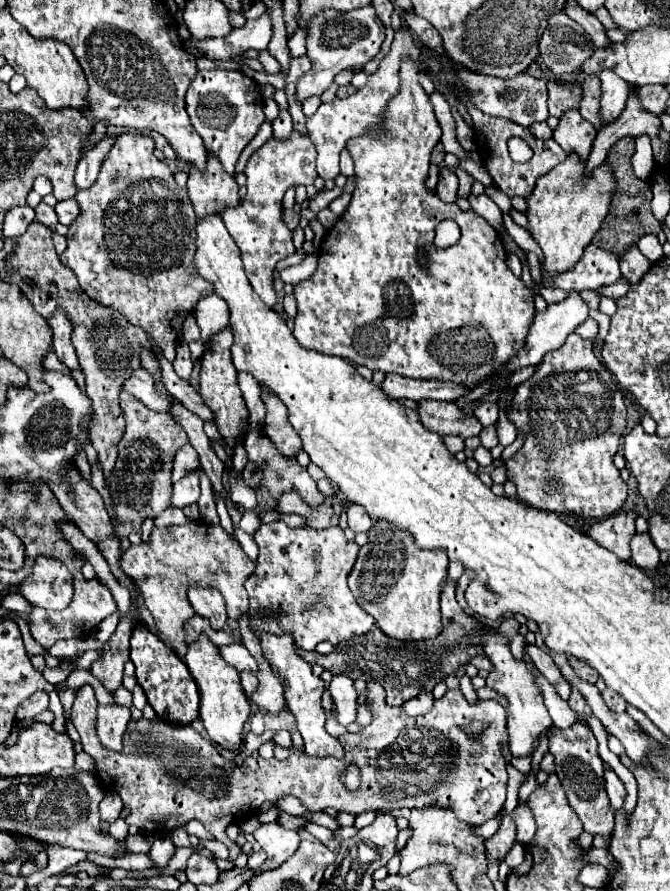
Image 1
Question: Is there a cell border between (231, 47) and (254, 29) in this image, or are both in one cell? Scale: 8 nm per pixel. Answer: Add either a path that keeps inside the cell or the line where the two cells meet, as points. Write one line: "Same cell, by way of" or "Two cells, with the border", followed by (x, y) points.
Same cell, by way of (244, 40)

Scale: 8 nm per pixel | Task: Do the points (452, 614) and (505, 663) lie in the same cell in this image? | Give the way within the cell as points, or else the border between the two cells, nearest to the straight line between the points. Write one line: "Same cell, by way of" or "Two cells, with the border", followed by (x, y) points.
Two cells, with the border (486, 656), (483, 650), (484, 646), (482, 645), (482, 637), (486, 631), (504, 634), (510, 639)

